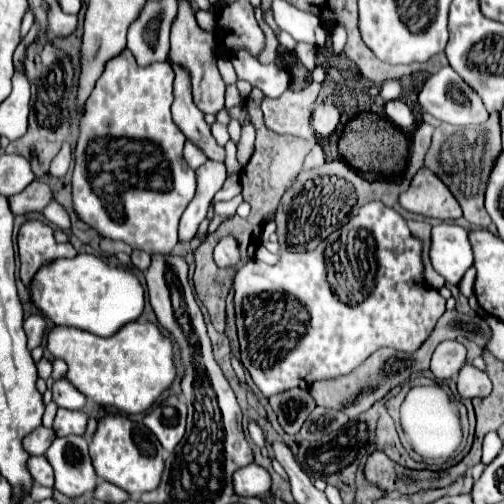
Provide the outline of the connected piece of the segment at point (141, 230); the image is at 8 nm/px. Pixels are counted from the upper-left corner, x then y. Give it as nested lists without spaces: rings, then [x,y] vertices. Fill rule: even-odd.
[[[124,50],[116,58],[108,60],[96,88],[86,100],[86,110],[80,118],[80,136],[74,150],[72,204],[78,218],[92,226],[100,238],[122,240],[130,248],[144,250],[150,256],[172,252],[178,242],[178,220],[196,194],[196,174],[182,158],[186,138],[170,114],[174,100],[172,80],[174,72],[170,72],[168,62],[138,66],[130,50]],[[118,142],[120,146],[122,142],[128,142],[124,144],[128,148],[110,148]]]

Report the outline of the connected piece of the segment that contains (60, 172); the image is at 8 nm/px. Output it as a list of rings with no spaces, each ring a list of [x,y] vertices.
[[[62,144],[58,156],[54,156],[54,160],[50,164],[50,172],[48,174],[54,176],[54,178],[62,178],[68,172],[70,162],[72,162],[72,148],[70,148],[70,144]]]

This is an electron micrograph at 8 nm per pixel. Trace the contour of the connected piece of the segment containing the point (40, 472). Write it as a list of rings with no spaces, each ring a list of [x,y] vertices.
[[[32,456],[28,458],[28,472],[32,476],[32,480],[40,486],[48,486],[52,488],[54,484],[54,472],[50,470],[50,464],[44,456]]]

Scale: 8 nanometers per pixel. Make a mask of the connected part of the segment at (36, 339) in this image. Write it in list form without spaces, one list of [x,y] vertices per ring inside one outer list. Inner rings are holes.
[[[34,314],[24,322],[24,330],[28,336],[28,350],[34,350],[36,346],[40,346],[40,342],[44,340],[46,334],[46,322],[42,316]]]

